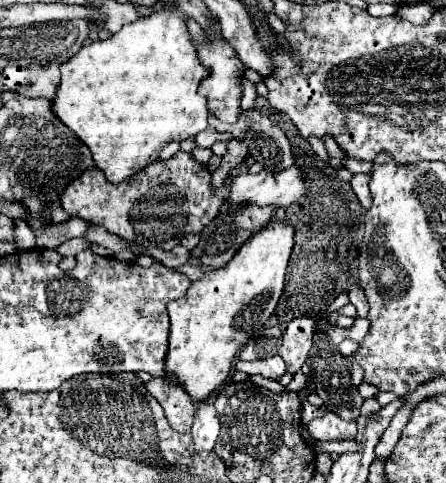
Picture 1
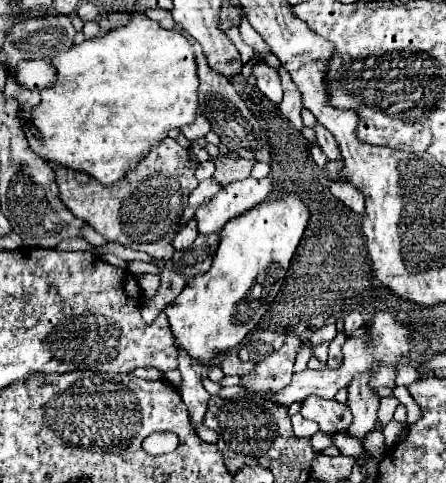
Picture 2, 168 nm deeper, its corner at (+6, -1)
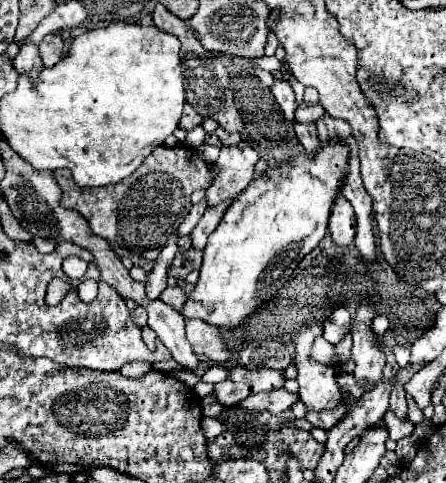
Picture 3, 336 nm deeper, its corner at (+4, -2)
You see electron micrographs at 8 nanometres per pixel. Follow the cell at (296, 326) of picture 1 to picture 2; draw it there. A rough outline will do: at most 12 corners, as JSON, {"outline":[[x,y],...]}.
{"outline":[[286,332],[282,348],[262,360],[242,386],[282,390],[292,380],[302,340]]}

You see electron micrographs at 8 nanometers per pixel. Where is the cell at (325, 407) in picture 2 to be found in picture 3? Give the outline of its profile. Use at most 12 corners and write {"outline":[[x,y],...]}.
{"outline":[[322,321],[294,339],[300,399],[308,409],[336,409],[338,383],[330,365],[310,355]]}

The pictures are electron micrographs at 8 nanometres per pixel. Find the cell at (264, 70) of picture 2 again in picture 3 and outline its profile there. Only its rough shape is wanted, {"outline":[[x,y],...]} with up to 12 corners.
{"outline":[[278,79],[272,93],[284,113],[294,123],[298,103],[290,83]]}

